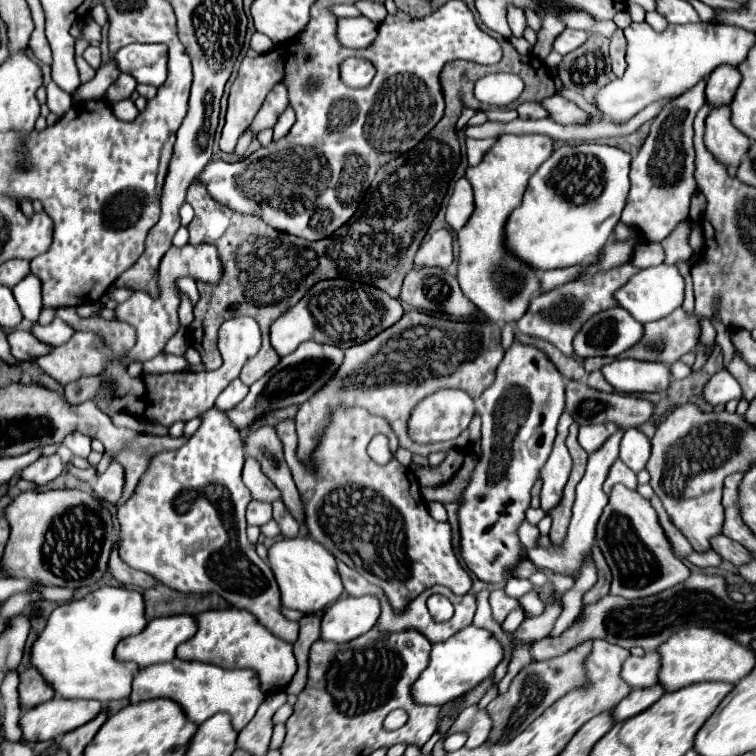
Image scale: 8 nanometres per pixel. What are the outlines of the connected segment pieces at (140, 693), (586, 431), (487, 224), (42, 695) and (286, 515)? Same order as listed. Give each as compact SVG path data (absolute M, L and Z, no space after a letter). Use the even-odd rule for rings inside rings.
M174 658L166 664L154 664L140 670L132 682L130 702L154 700L154 698L168 698L174 700L184 708L184 714L194 724L202 724L216 712L226 712L232 718L232 726L240 732L256 714L258 706L264 702L264 692L260 692L260 682L256 672L244 670L224 670L220 666L204 664L204 662L182 662Z
M598 424L598 426L582 426L580 428L580 436L578 436L578 442L580 446L592 454L596 450L602 448L602 444L616 432L618 428L614 424Z
M504 134L486 152L484 160L466 170L466 178L474 188L476 210L472 212L468 224L458 230L458 282L462 292L472 304L476 304L482 314L492 322L516 322L524 316L530 298L538 294L540 280L532 268L520 264L504 248L504 224L514 208L522 204L524 190L530 176L538 166L550 158L554 150L554 140L544 134Z
M26 668L20 674L20 686L18 686L18 694L20 694L20 706L22 710L30 710L50 698L54 698L52 688L48 688L48 684L44 682L44 678L34 670L34 668Z
M282 500L274 502L274 520L276 520L276 524L278 524L284 538L296 538L300 534L300 524L290 514L290 510L284 506Z

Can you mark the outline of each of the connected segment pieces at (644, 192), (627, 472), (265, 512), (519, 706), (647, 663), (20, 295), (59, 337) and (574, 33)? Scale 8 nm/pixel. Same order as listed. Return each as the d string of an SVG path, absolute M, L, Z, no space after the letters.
M700 80L688 92L672 98L654 118L644 146L632 160L630 192L628 202L622 210L622 222L640 224L640 228L648 232L648 242L664 240L676 228L676 224L688 216L690 196L696 190L692 124L696 112L704 106L704 88L706 80Z
M616 460L616 462L612 464L612 468L610 468L610 472L608 472L608 478L606 478L606 482L604 482L604 488L608 488L608 492L612 492L612 488L614 488L616 484L624 484L626 488L636 490L636 474L634 474L628 466L624 466L620 460Z
M252 500L246 508L246 520L250 526L262 526L262 524L270 522L272 520L272 504Z
M586 640L580 646L572 648L570 652L562 654L562 656L542 660L542 662L532 662L526 668L522 668L518 672L518 676L512 680L508 692L498 694L486 708L486 712L490 714L490 718L494 722L488 740L504 744L506 740L518 736L518 732L528 728L528 724L532 724L532 720L536 720L548 706L552 706L568 690L572 690L576 686L582 686L584 684L582 662L584 662L584 656L588 656L590 650L592 650L592 640Z
M650 652L642 658L630 656L624 662L620 676L632 688L650 688L652 684L658 682L658 678L656 678L658 666L660 666L660 656L656 652Z
M28 274L22 282L18 282L14 288L14 298L24 314L26 320L30 322L36 322L38 320L38 314L40 314L40 280L34 276L34 274Z
M56 318L48 326L34 324L32 332L34 332L34 336L38 336L38 340L44 340L46 344L52 344L52 346L62 346L76 334L76 330L70 324L66 324L64 320L60 320L60 318Z
M566 28L556 40L554 40L554 44L552 44L552 50L556 50L558 54L568 54L568 52L572 52L572 50L576 50L580 44L584 44L586 42L586 38L588 38L588 34L586 32L582 32L582 30L572 30L572 28Z

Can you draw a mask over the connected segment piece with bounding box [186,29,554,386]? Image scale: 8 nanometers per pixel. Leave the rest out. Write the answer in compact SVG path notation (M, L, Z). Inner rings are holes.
M486 29L486 33L495 38L502 46L502 60L494 66L480 66L474 62L448 62L440 74L446 114L444 118L428 132L428 136L406 154L394 158L376 172L370 190L366 192L356 214L330 238L308 242L292 234L274 230L266 226L258 216L236 214L222 204L216 204L204 186L190 186L186 202L194 208L194 220L190 222L190 242L214 242L220 248L224 258L224 280L220 286L208 286L198 282L200 302L194 306L194 324L190 326L190 344L200 352L202 362L208 370L222 366L222 356L216 348L218 328L224 320L234 316L252 316L258 320L262 330L262 348L256 358L248 360L242 368L240 380L250 386L256 378L264 376L280 360L278 352L270 344L270 326L284 314L288 308L298 304L302 296L320 280L326 278L348 278L358 282L368 282L392 298L398 298L404 276L414 266L414 254L428 232L430 222L434 220L440 204L448 192L448 184L460 164L460 140L454 130L456 120L464 106L480 110L480 102L474 98L474 82L492 72L510 72L518 74L526 88L520 96L522 102L542 102L544 98L554 96L554 82L550 70L538 58L524 58L516 52L509 40L498 33ZM210 224L228 224L220 236L214 238Z

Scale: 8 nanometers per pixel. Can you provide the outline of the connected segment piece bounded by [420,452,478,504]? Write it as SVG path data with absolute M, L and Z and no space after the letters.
M468 452L466 458L464 458L464 464L460 468L460 472L456 474L456 478L452 478L452 482L440 486L440 488L420 488L422 492L422 498L426 502L442 502L442 504L448 504L448 502L460 502L462 500L462 494L472 478L472 472L478 464L478 456L474 452Z

